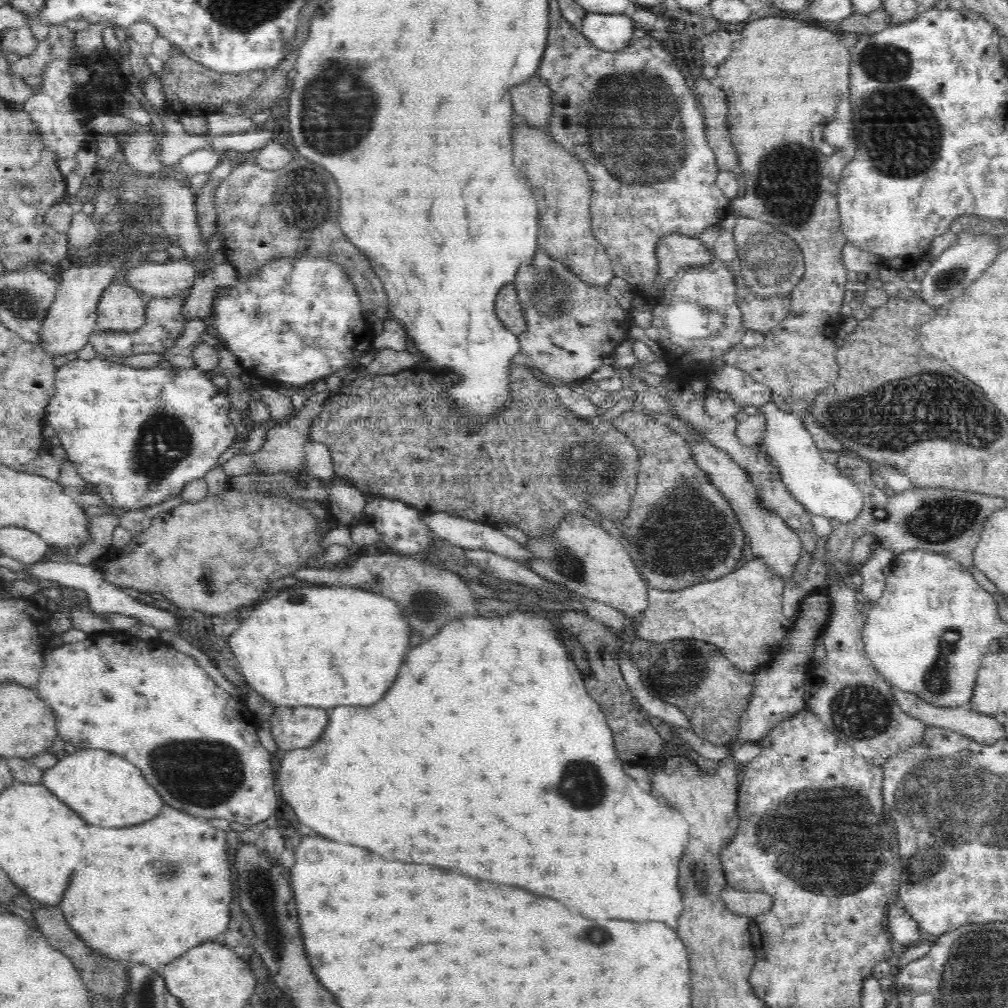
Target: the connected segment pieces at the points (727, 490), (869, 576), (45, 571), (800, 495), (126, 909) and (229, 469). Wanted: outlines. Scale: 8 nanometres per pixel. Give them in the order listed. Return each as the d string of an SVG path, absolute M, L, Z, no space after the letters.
M693 428L693 432L698 435L694 442L687 441L692 457L696 465L708 475L712 485L722 493L722 497L728 501L732 507L732 512L736 515L736 521L740 523L744 535L750 540L750 552L755 558L761 558L775 576L779 576L782 581L793 578L793 570L796 562L800 560L801 539L794 530L792 530L782 518L775 515L775 512L767 511L760 504L760 493L754 484L748 472L744 471L736 462L730 458L727 452L716 448L707 438L702 437L699 432Z
M878 547L868 560L858 567L858 573L863 578L862 585L857 588L866 597L868 606L876 603L883 594L887 578L884 577L884 568L892 566L896 554L884 547Z
M38 561L34 564L24 565L23 572L29 574L29 576L33 576L38 583L48 580L48 582L54 582L54 584L60 584L60 586L84 590L88 595L85 600L86 604L88 604L87 607L91 612L93 612L93 614L95 614L95 616L114 614L114 612L116 612L116 614L123 614L124 616L137 618L139 623L153 626L159 631L178 631L178 620L169 610L159 609L152 605L146 605L140 600L132 599L128 594L126 594L126 592L119 589L119 586L106 582L101 578L100 569L98 569L94 563L90 565L80 565L78 563Z
M763 404L758 408L759 414L765 416L765 432L762 442L780 471L780 481L794 501L798 501L811 515L823 516L830 521L842 524L853 522L863 508L863 495L834 464L822 459L821 451L814 444L812 435L799 418L799 414L784 411L774 404Z
M164 805L159 815L152 820L144 822L144 824L136 824L130 828L100 828L94 826L92 830L88 830L88 836L84 836L84 842L80 844L70 844L66 854L62 856L66 860L66 866L72 868L74 876L72 882L68 886L68 890L64 892L64 898L60 902L59 908L62 908L63 915L66 916L66 922L78 936L82 939L88 948L92 948L96 952L101 952L104 956L111 958L112 961L120 961L128 964L145 964L154 970L162 968L163 965L170 964L175 958L182 956L184 952L188 952L190 948L206 943L206 940L216 940L222 932L226 932L230 918L230 905L235 897L235 886L232 874L232 860L228 858L228 847L226 846L226 834L218 828L212 826L212 822L204 820L198 816L190 816L186 812L178 812L168 805Z
M329 389L323 392L313 392L306 398L303 409L288 423L274 425L267 430L266 438L262 448L256 452L244 455L235 455L223 465L225 474L229 477L253 474L257 471L263 475L274 475L277 473L296 474L303 473L306 466L306 456L304 454L304 444L309 440L309 426L313 418L323 409L325 400L333 395Z

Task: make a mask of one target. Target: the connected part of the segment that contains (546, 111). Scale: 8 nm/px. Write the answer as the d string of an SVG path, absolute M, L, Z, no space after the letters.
M536 74L518 86L510 88L514 115L523 118L532 128L548 129L552 109L552 93L544 79Z

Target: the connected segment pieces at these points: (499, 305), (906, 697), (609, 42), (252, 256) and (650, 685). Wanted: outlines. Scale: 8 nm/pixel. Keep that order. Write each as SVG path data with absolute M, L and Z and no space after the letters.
M513 283L505 284L495 298L495 315L512 334L522 334L527 327Z
M892 686L892 689L897 706L906 712L908 716L920 720L927 727L937 726L938 728L953 730L962 736L968 736L968 739L972 739L972 741L980 745L994 745L1005 736L1005 725L998 722L994 716L974 712L965 706L958 706L958 708L936 708L928 704L926 700L918 698L912 692L904 692L894 688L894 686Z
M588 13L581 31L595 48L604 52L622 51L638 36L628 13Z
M304 160L304 168L284 166L276 170L264 170L255 162L237 162L231 173L219 182L213 192L213 206L216 211L217 231L224 236L222 247L226 260L237 272L240 281L248 280L258 272L260 266L282 258L296 258L304 256L322 257L346 269L347 277L355 285L363 312L372 312L372 319L385 319L389 311L389 300L382 281L374 274L370 258L349 242L339 227L339 186L334 177L327 170Z
M632 638L627 644L630 658L638 665L649 694L677 706L689 720L691 730L715 746L738 738L739 719L754 690L754 674L734 666L713 644L696 639L663 643Z

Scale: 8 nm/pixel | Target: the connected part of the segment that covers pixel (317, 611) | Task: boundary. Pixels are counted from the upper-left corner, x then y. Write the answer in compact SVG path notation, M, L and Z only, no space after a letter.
M307 581L300 584L292 585L292 588L286 588L284 592L280 592L278 596L255 603L245 612L241 613L237 626L233 633L228 636L227 645L229 651L236 656L240 672L243 674L244 681L250 685L252 690L255 690L271 702L274 706L289 706L296 708L299 706L315 706L316 708L326 708L331 710L334 707L350 706L362 707L376 704L386 690L392 686L392 682L396 680L396 674L406 658L406 650L408 650L408 624L402 618L400 608L388 600L388 597L374 592L368 592L360 588L352 588L351 586L322 586L311 585Z

